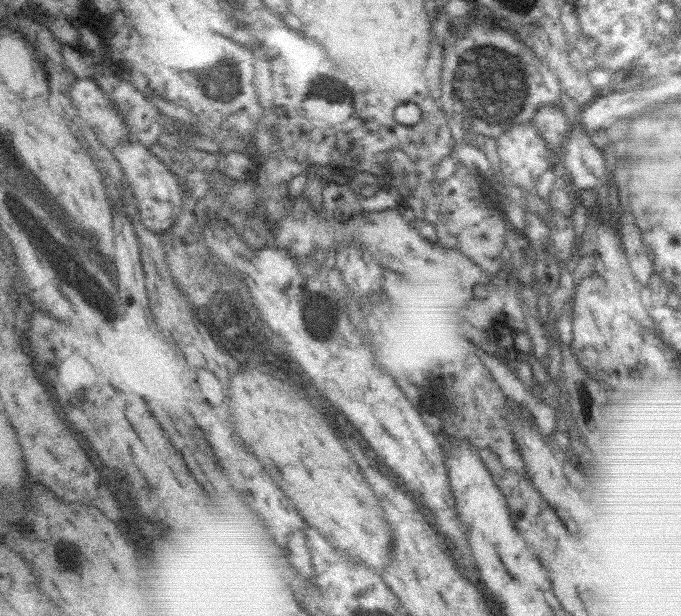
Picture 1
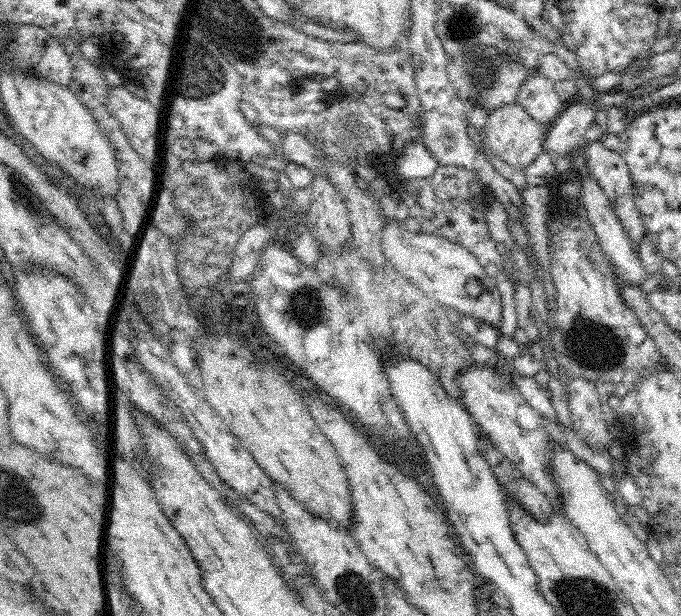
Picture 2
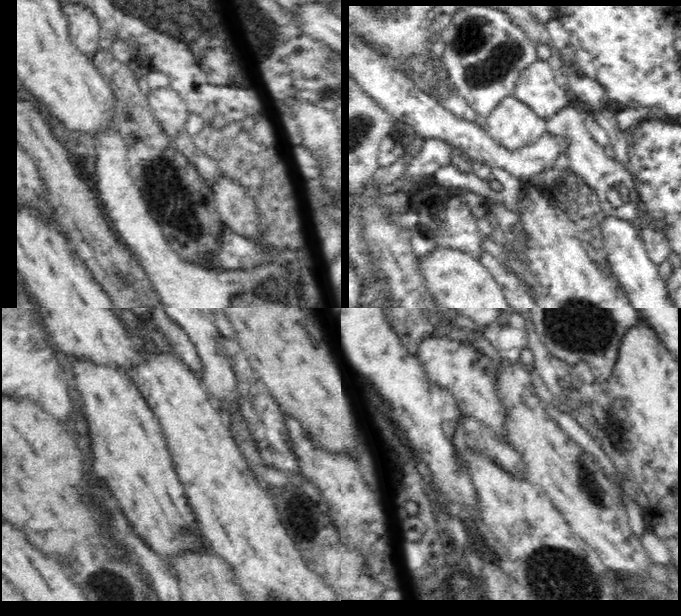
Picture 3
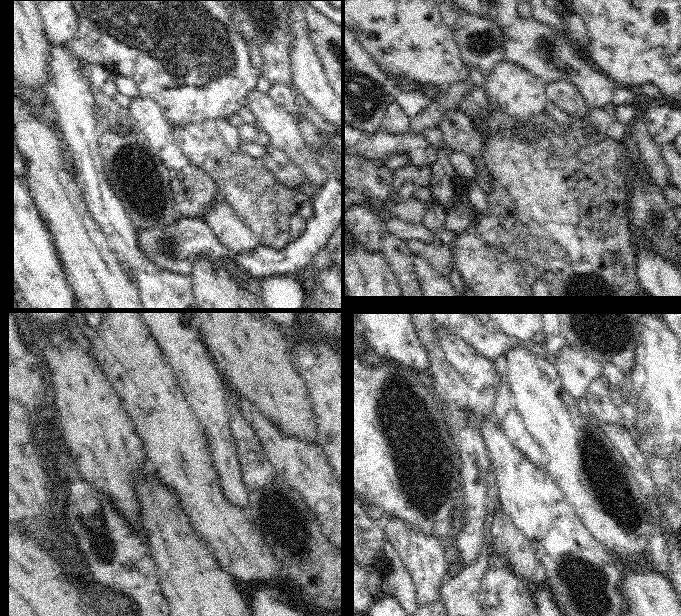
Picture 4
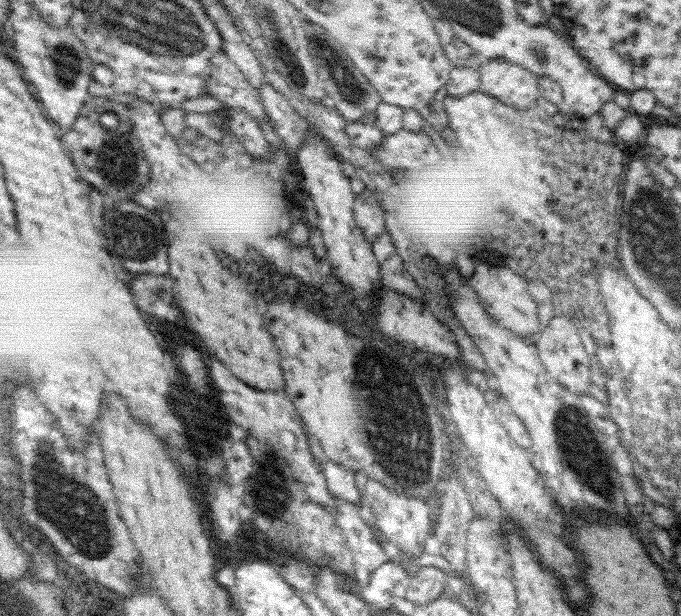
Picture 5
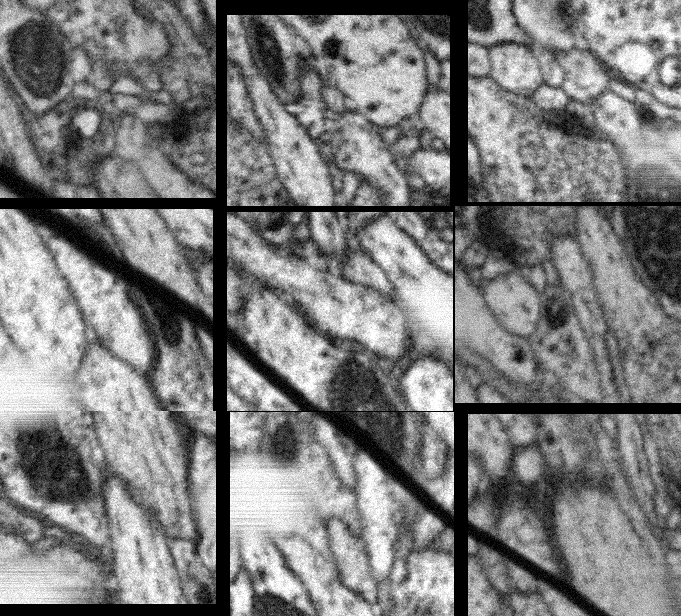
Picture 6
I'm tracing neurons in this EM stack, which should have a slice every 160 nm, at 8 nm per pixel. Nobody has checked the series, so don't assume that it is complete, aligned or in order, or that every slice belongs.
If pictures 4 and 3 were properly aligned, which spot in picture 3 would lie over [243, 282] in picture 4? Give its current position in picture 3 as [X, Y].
[273, 273]

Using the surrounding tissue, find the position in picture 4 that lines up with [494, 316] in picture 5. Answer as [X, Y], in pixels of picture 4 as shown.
[507, 321]

